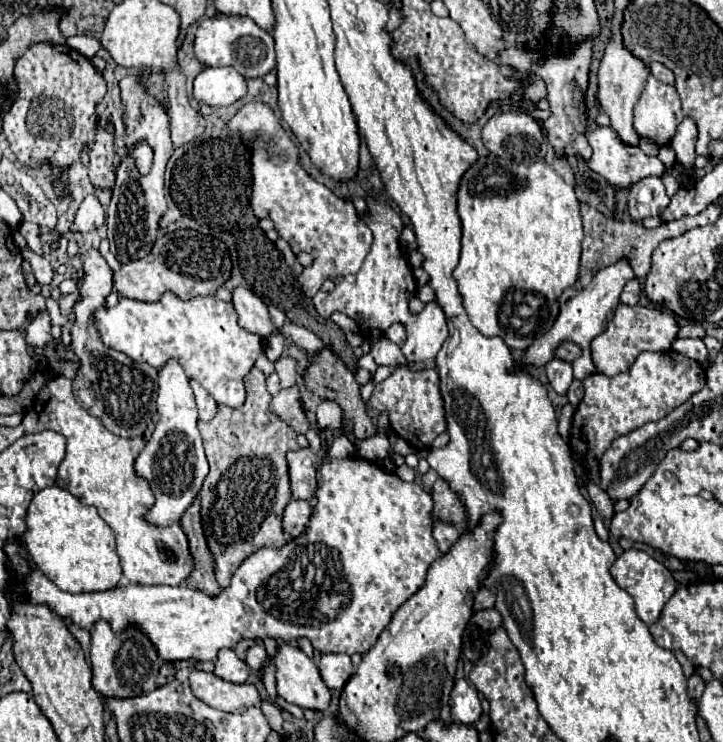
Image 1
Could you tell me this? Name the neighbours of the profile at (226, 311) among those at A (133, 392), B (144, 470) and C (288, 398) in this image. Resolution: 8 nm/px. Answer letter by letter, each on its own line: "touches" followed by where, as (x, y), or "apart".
A: touches (116, 349)
B: touches (178, 363)
C: apart

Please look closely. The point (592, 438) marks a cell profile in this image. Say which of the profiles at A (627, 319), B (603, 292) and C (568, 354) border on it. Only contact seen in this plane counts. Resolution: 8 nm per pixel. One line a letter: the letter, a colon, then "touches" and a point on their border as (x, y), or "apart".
A: touches (633, 363)
B: touches (588, 375)
C: apart

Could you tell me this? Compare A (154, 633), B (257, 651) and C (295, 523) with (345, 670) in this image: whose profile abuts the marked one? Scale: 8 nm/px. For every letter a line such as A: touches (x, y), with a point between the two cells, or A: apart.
A: touches (336, 652)
B: apart
C: apart

